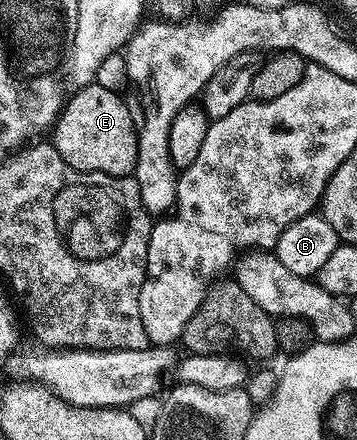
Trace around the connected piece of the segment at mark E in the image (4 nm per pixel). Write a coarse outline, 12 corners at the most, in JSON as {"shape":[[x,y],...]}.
{"shape":[[93,80],[63,103],[50,141],[82,172],[127,178],[134,110]]}

